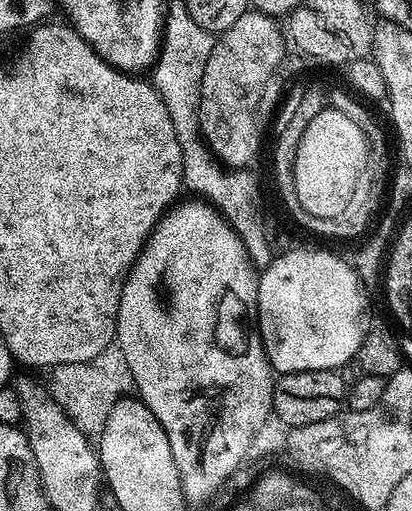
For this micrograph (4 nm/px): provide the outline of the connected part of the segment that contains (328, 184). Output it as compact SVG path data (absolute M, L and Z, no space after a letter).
M333 107L324 108L308 123L308 127L302 130L298 137L297 149L294 152L294 193L299 196L300 209L322 217L337 216L348 204L352 183L358 179L358 165L365 163L367 152L367 141L365 135L362 134L362 128L356 123L352 123L352 119L347 113L342 113Z

